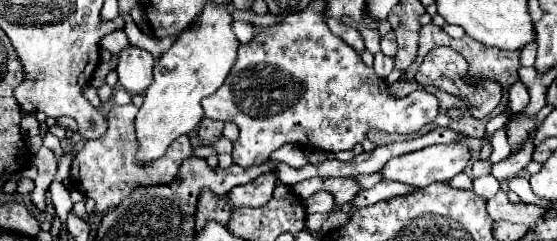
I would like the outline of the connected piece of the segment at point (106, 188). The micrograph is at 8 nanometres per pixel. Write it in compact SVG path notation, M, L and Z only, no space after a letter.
M114 105L108 113L108 131L92 141L86 141L86 145L82 147L80 153L76 153L72 167L70 167L70 179L72 185L84 195L96 201L94 207L94 215L104 215L108 213L112 207L118 207L136 187L152 187L152 185L168 185L176 179L180 163L188 157L194 157L194 149L190 145L190 139L187 135L182 135L174 143L170 149L167 149L166 155L158 161L152 161L144 167L138 167L134 163L134 155L136 155L136 135L134 135L134 117L138 113L138 107L130 105Z

